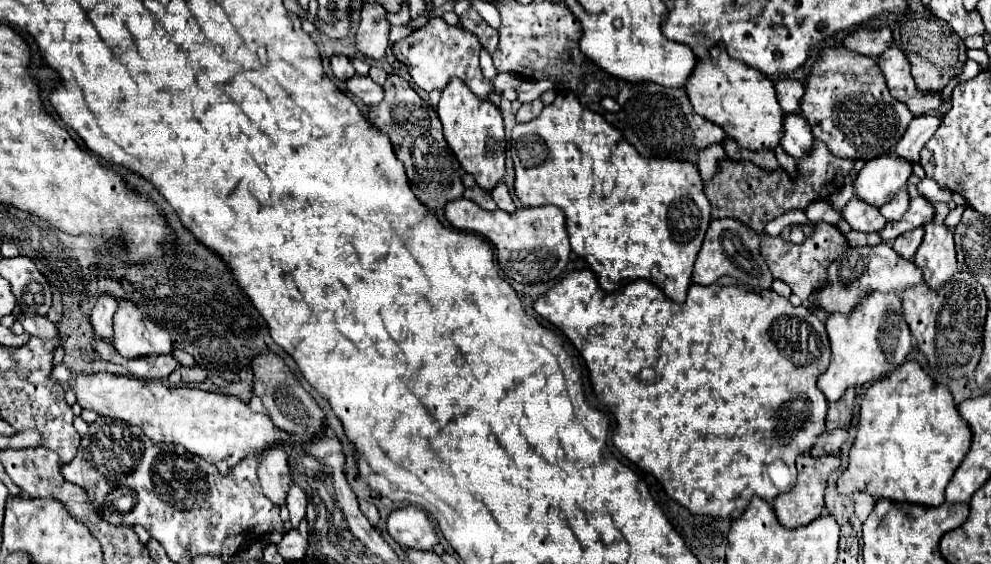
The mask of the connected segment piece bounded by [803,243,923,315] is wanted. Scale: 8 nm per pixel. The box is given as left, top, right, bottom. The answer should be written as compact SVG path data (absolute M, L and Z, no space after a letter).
M881 243L855 249L849 247L843 255L839 255L839 259L835 259L835 263L831 263L831 267L827 267L827 279L831 279L831 283L827 283L823 291L815 291L815 295L811 295L809 301L803 301L803 305L807 305L809 309L821 309L827 315L831 315L851 313L871 291L901 293L907 287L915 287L923 281L923 275L915 269L913 261L901 259L889 243Z

